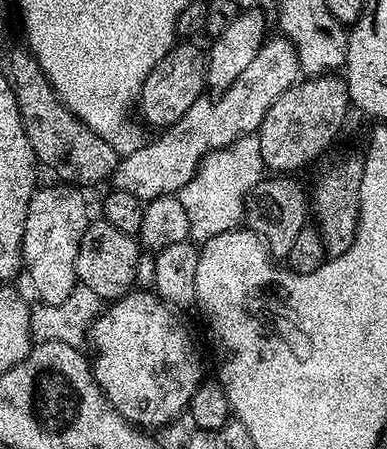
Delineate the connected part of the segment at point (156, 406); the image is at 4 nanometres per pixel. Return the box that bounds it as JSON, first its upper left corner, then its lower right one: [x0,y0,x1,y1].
[91,288,203,428]

